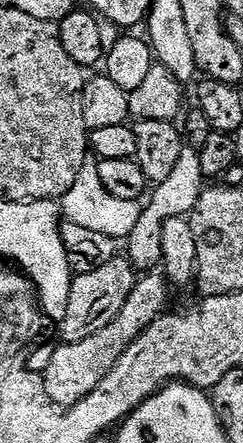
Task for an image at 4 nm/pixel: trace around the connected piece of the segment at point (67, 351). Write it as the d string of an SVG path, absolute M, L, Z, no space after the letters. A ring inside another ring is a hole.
M141 274L132 287L130 297L126 297L126 305L122 305L118 317L114 317L114 321L110 321L106 329L98 329L98 333L90 333L90 337L82 337L82 341L77 343L61 342L60 348L52 351L50 365L46 365L42 373L48 396L58 405L69 407L82 401L82 397L86 397L94 389L98 389L98 381L102 381L102 377L106 377L106 373L114 369L118 357L122 357L122 353L130 349L133 341L159 315L169 310L168 287L170 288L169 280L163 274Z

